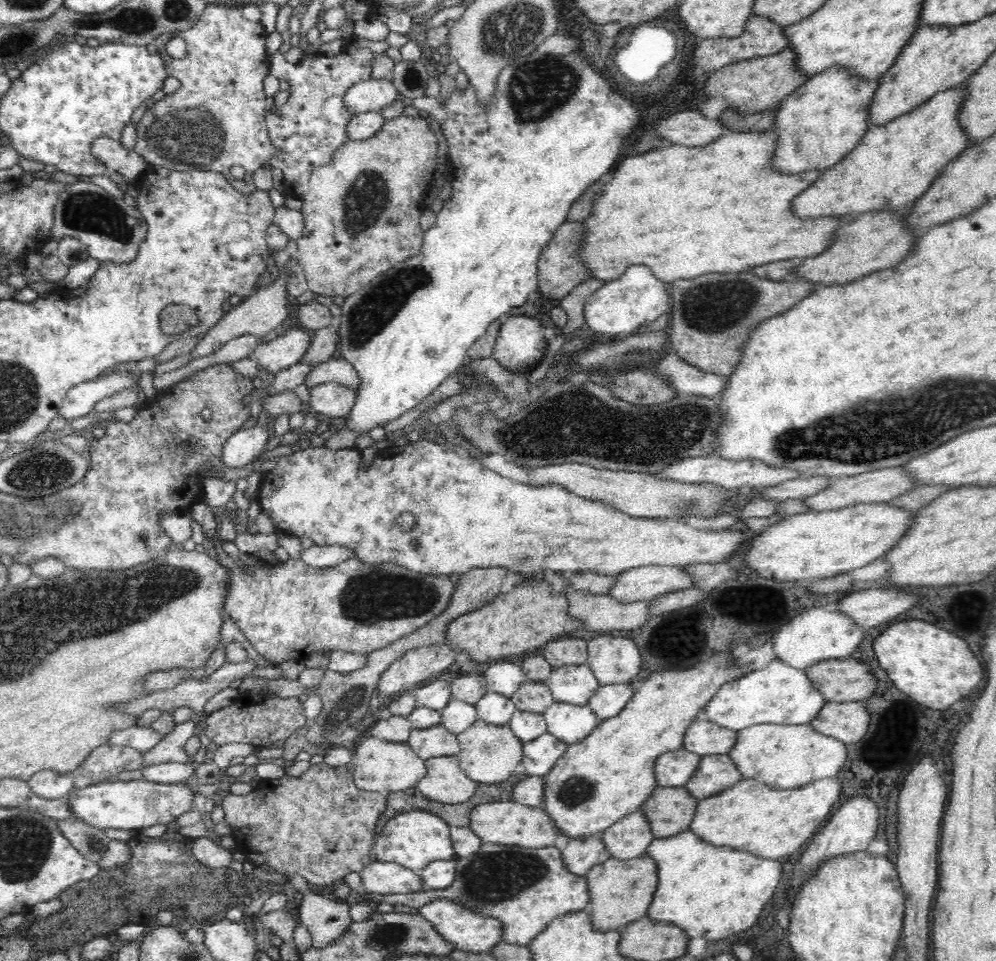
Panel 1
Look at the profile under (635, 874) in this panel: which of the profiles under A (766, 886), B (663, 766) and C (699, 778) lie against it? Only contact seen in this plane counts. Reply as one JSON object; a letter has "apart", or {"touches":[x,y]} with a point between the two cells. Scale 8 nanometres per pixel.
{"A":{"touches":[657,879]},"B":"apart","C":"apart"}

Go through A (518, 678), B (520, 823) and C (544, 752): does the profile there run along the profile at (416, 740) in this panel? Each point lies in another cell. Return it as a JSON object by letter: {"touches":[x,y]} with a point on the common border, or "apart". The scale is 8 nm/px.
{"A":"apart","B":"apart","C":"apart"}

